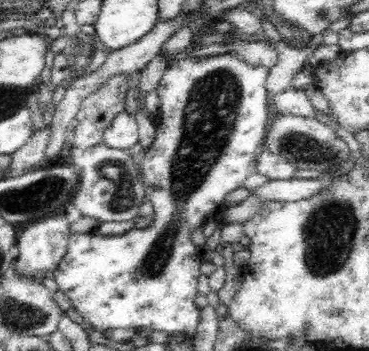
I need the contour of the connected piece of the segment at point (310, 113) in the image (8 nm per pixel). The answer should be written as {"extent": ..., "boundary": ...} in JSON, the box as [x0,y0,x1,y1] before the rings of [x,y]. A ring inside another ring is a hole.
{"extent":[268,89,316,117],"boundary":[[[287,89],[268,98],[268,111],[271,114],[293,114],[301,117],[315,117],[316,109],[303,89]]]}

